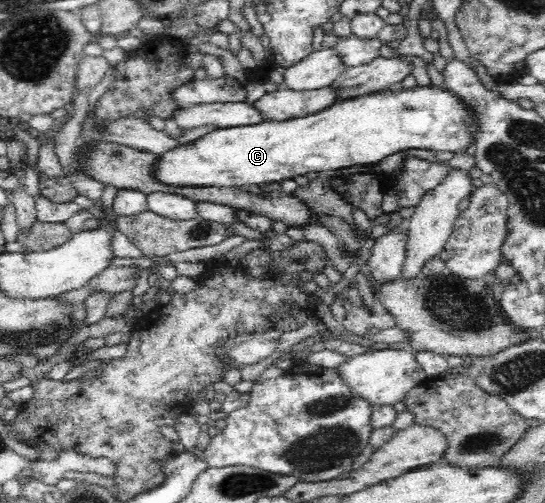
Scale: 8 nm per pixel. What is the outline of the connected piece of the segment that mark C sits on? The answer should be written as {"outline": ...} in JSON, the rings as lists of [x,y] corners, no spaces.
{"outline":[[[432,83],[424,85],[418,84],[413,88],[398,87],[397,89],[382,89],[381,91],[366,93],[362,96],[355,96],[349,99],[342,98],[336,104],[331,104],[328,108],[322,109],[320,112],[310,113],[306,116],[294,117],[290,120],[269,120],[264,124],[254,125],[234,125],[228,128],[217,128],[210,134],[198,139],[195,142],[184,145],[178,150],[172,150],[164,156],[160,156],[160,166],[156,170],[156,175],[166,181],[166,183],[174,184],[190,184],[190,185],[242,185],[264,184],[270,182],[278,182],[286,180],[286,178],[296,178],[296,176],[304,176],[308,172],[326,172],[332,173],[340,168],[348,168],[349,166],[376,165],[386,156],[396,154],[410,148],[418,148],[418,150],[428,150],[428,152],[437,152],[441,155],[444,152],[452,152],[452,154],[464,153],[470,146],[477,144],[478,128],[480,128],[480,119],[478,113],[474,111],[474,107],[470,103],[466,103],[464,97],[458,93],[452,92],[450,89],[440,88],[440,86],[432,85]]]}

